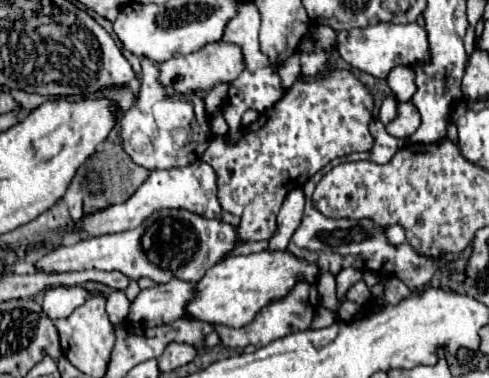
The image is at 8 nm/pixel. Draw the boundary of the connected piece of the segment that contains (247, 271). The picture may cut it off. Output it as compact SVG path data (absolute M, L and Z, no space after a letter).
M260 252L260 254L250 254L250 256L230 256L224 258L222 262L214 264L202 280L194 282L194 294L192 300L186 304L186 316L210 324L224 324L230 328L240 328L246 326L270 300L278 300L282 292L290 292L290 288L296 282L314 282L318 278L318 272L314 272L314 264L302 264L302 260L294 260L288 252Z

